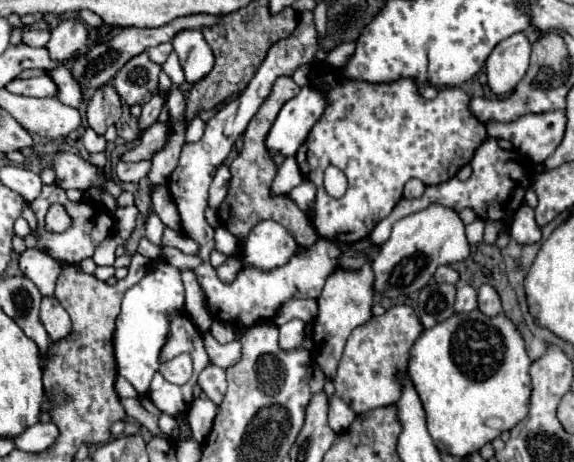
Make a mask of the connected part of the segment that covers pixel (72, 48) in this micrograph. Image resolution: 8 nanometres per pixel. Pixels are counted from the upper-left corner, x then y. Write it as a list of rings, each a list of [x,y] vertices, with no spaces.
[[[64,20],[60,26],[52,30],[46,50],[52,60],[74,62],[78,56],[84,56],[88,50],[86,26],[80,20]]]

